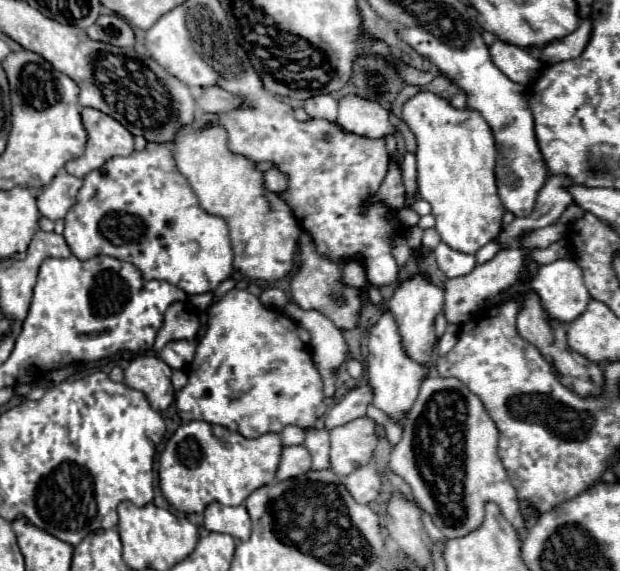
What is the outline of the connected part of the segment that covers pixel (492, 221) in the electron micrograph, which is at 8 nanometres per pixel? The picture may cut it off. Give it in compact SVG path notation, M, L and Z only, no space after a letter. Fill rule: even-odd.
M418 92L410 98L404 104L402 120L418 142L418 190L420 198L432 206L442 242L452 250L476 254L476 250L498 236L504 216L494 180L496 144L490 126L480 112L456 110L448 100L432 92Z

